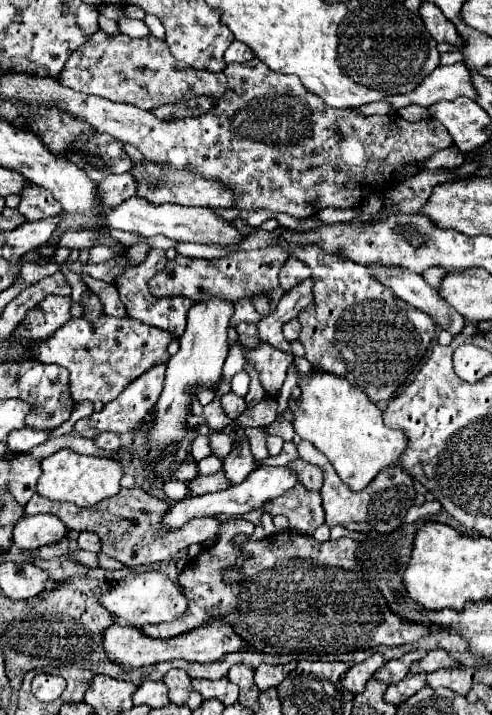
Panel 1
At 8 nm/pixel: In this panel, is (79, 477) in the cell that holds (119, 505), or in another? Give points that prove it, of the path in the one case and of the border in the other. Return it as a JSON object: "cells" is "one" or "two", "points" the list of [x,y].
{"cells":"two","points":[[36,492],[44,498],[51,499],[52,502],[69,502],[74,503],[77,507],[88,509],[98,505],[105,499],[114,497],[122,488]]}

